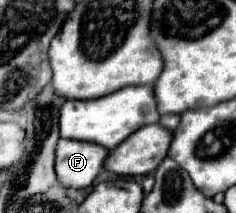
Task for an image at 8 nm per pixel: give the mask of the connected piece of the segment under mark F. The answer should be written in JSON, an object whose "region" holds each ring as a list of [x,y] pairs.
{"region":[[[62,139],[56,149],[56,175],[64,187],[90,187],[104,167],[108,149],[88,141]]]}

